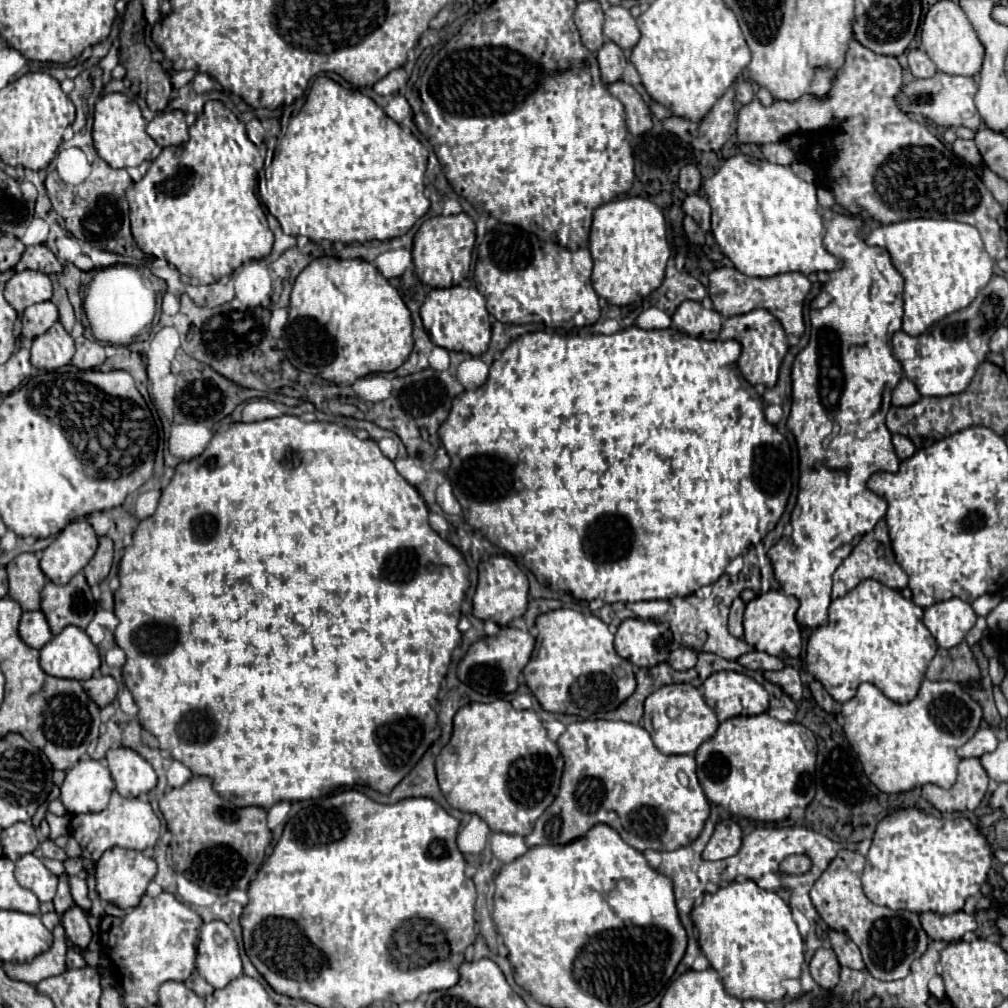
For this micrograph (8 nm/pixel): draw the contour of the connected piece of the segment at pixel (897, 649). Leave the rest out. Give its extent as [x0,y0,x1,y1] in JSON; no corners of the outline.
[806,580,938,704]

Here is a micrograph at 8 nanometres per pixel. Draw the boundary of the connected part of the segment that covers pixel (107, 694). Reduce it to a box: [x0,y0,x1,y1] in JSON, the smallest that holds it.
[82,676,118,708]

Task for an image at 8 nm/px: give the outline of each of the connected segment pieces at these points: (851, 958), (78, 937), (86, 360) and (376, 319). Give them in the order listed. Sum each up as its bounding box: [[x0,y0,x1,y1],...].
[[828,930,864,970],[62,906,92,950],[72,338,106,370],[284,258,414,386]]

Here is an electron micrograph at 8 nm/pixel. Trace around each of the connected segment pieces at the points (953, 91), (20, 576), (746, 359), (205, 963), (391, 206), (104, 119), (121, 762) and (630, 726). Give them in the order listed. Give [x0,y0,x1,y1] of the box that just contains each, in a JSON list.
[[898,72,982,130],[6,554,46,610],[720,308,788,388],[196,922,242,988],[258,76,430,242],[92,92,156,168],[106,748,156,798],[526,720,710,850]]

